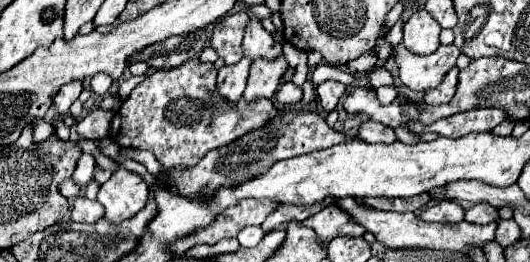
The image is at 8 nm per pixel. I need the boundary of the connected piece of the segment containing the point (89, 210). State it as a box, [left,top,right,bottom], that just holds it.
[72,195,104,223]

